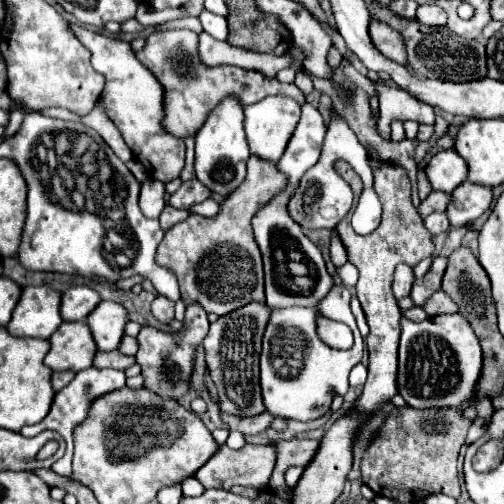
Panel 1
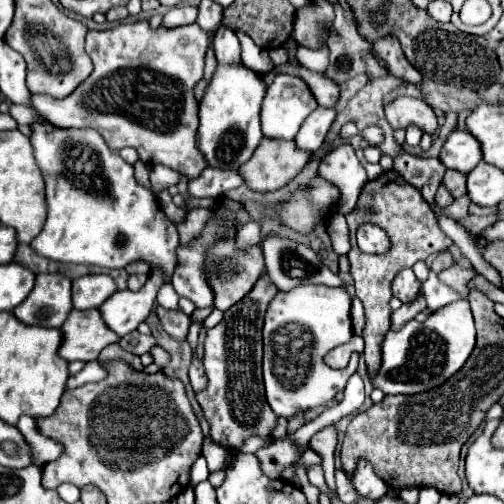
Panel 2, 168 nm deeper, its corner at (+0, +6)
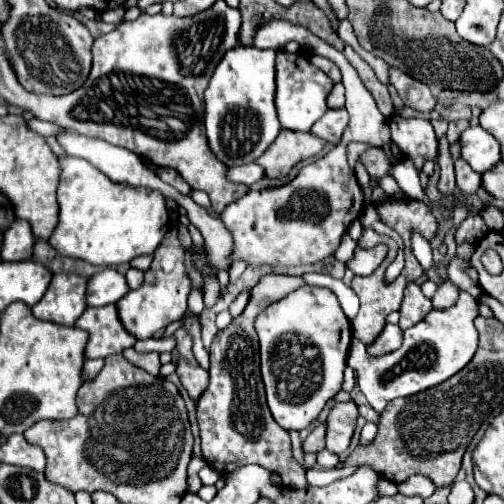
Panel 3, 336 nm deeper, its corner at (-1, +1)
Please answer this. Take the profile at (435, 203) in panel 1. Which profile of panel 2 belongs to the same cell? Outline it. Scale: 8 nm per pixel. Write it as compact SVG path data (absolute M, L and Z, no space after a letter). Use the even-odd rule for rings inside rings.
M446 170L442 184L448 188L448 192L450 192L454 198L460 198L460 196L466 194L466 190L464 190L464 186L466 186L466 176L456 174L454 170Z

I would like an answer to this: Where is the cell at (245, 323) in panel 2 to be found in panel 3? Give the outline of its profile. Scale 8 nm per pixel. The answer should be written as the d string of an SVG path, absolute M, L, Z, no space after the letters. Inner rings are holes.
M265 275L253 289L251 301L245 311L231 321L229 327L217 333L211 343L211 369L209 369L209 387L197 403L197 423L201 429L201 451L203 459L221 475L235 471L237 467L255 463L265 467L271 473L281 475L283 485L291 489L305 489L305 469L293 459L289 433L275 423L271 411L265 403L265 389L259 371L259 351L257 351L257 333L253 331L253 319L269 303L285 297L287 293L303 287L301 277L289 275Z

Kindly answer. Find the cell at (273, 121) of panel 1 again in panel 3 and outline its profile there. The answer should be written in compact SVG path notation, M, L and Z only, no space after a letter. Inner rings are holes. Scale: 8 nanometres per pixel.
M299 49L295 53L277 51L277 113L281 119L283 129L291 131L309 131L313 123L323 117L327 111L327 95L333 89L333 81L315 65L309 61L309 53L305 49Z

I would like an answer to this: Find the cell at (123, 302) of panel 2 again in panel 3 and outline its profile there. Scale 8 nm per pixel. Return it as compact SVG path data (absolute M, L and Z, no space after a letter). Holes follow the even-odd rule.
M173 225L165 239L161 241L161 245L155 251L155 259L151 263L151 267L147 269L147 279L143 281L143 285L135 291L129 291L123 299L117 301L119 307L119 317L123 321L123 325L127 327L127 331L131 335L135 335L137 339L147 339L153 337L159 329L165 329L169 323L181 319L187 311L187 295L191 291L191 279L185 267L185 247L179 243L177 237L177 227ZM161 257L171 257L175 269L165 271L161 265Z

